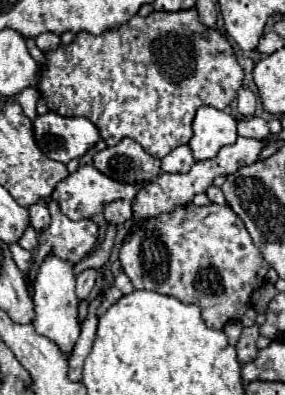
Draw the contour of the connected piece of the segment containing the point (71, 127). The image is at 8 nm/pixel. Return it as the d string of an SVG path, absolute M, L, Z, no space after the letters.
M57 112L37 116L33 122L33 134L39 150L47 158L61 164L81 158L101 138L95 124L87 118L67 118L59 116Z

